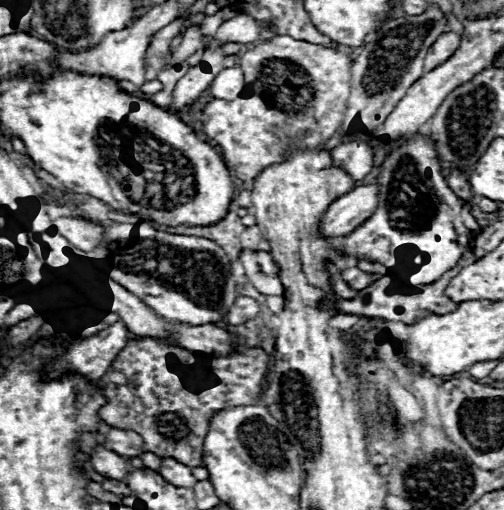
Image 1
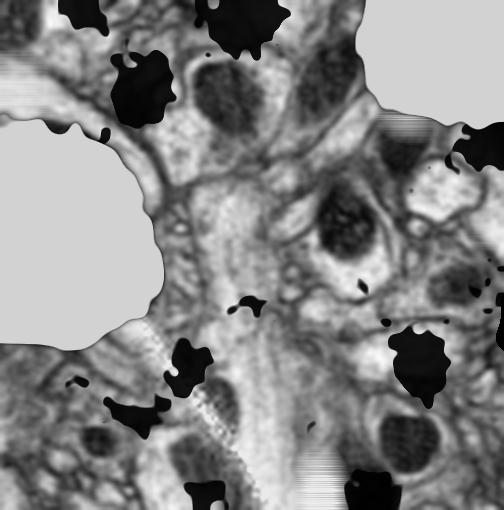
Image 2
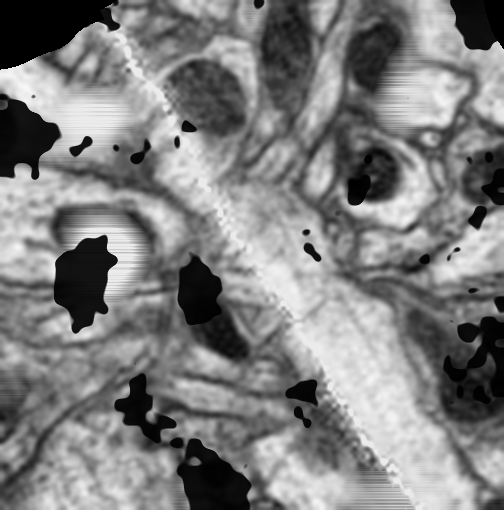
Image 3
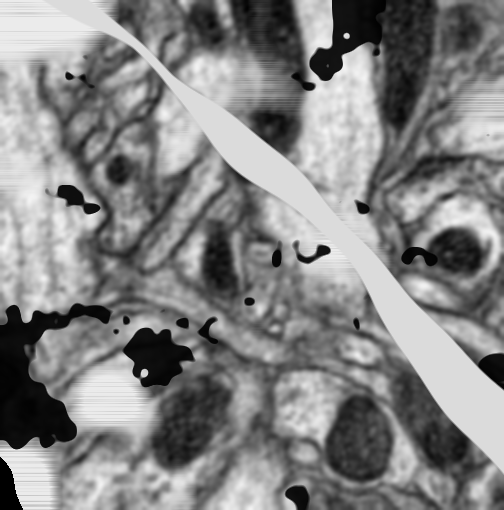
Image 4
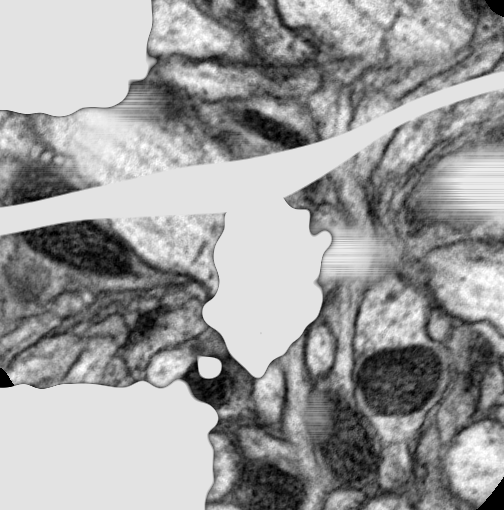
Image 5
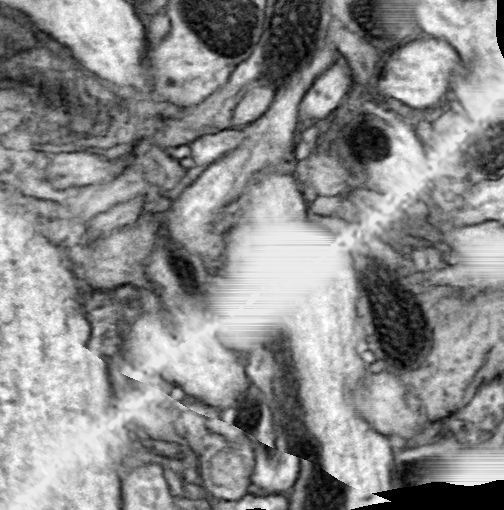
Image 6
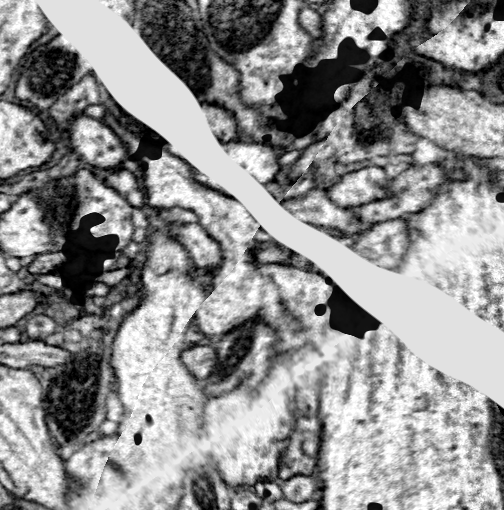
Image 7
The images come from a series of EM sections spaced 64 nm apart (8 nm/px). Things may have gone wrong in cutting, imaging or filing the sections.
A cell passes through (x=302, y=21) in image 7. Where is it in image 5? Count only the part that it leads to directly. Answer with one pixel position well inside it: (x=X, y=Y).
(x=437, y=327)

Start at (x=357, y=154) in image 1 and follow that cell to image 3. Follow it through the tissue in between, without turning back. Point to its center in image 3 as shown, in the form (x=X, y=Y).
(x=278, y=158)

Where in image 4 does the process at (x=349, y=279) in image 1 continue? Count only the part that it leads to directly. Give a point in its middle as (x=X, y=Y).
(x=391, y=229)

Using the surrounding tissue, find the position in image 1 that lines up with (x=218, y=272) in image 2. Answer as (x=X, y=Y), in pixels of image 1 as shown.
(x=287, y=263)

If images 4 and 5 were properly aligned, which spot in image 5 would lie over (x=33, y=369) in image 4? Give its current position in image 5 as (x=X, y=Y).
(x=455, y=27)

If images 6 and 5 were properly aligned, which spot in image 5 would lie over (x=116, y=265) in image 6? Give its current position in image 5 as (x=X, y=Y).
(x=304, y=90)

